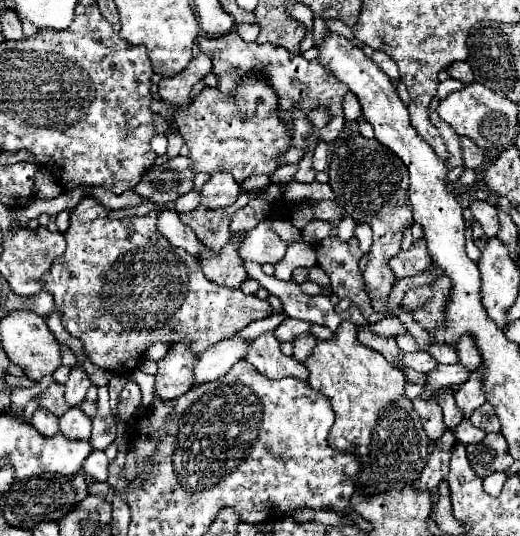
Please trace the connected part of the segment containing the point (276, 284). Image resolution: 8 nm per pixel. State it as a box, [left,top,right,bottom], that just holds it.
[244,261,347,331]

